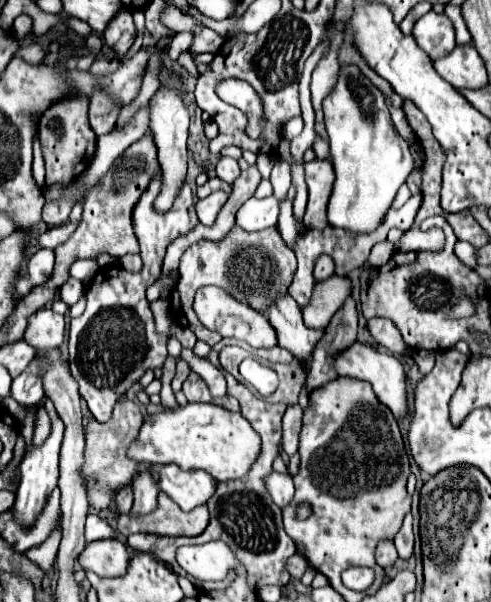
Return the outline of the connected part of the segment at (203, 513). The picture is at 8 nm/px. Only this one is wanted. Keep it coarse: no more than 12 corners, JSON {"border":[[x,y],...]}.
{"border":[[160,492],[146,516],[118,517],[124,536],[198,536],[208,526],[208,508],[184,512]]}

